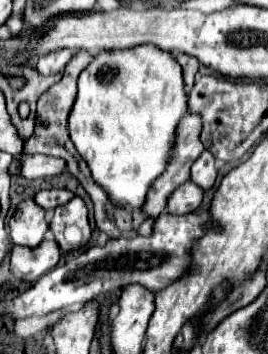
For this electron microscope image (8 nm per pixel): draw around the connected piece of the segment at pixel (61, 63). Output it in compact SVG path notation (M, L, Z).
M57 49L57 53L45 53L45 57L39 57L37 61L37 71L43 75L59 73L63 71L63 67L69 63L71 57L73 57L71 49Z

